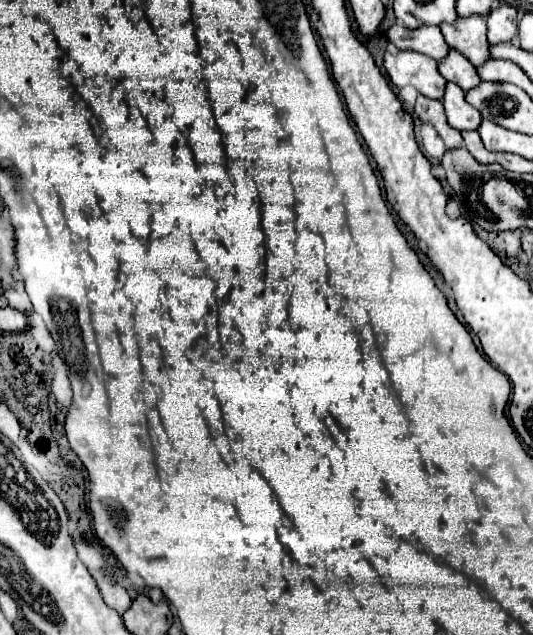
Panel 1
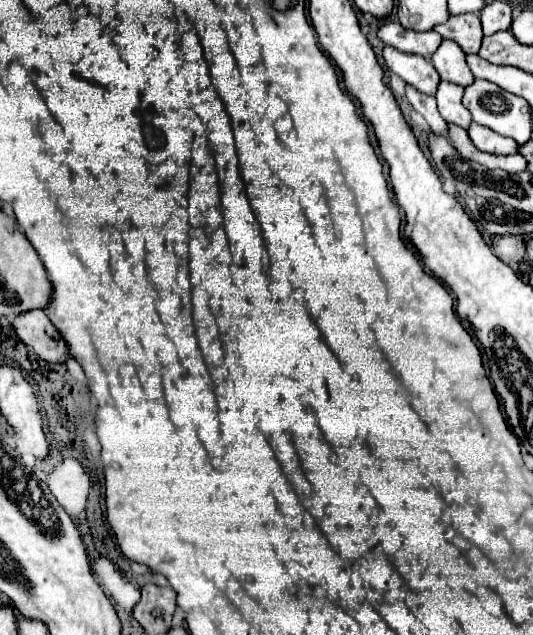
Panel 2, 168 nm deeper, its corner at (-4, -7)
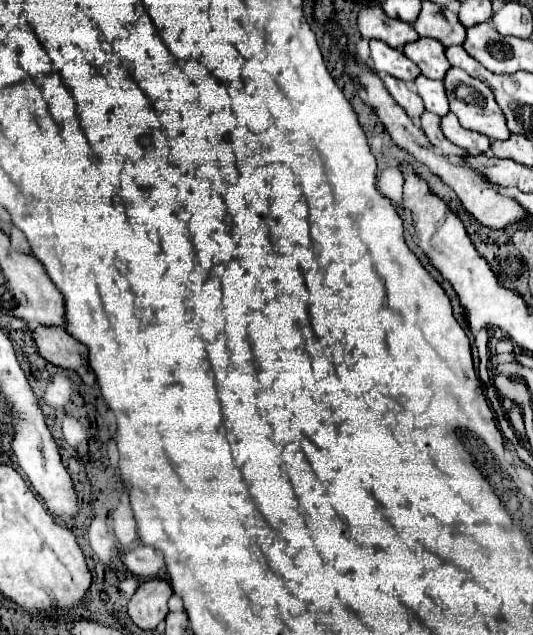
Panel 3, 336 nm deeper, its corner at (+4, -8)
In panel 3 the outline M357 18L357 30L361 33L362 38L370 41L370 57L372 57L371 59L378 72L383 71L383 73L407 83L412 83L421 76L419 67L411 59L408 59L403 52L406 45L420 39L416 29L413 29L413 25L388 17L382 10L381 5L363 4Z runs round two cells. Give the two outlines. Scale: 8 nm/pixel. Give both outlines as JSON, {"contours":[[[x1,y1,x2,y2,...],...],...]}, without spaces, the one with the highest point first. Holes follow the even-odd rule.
{"contours":[[[363,4,357,18,357,30,364,39,379,39,397,50,420,39,413,25,388,17,381,5]],[[379,39,369,41,370,57,378,72,383,71,383,73,407,83,412,83,421,76,419,67,404,55,403,50,389,47,387,43,379,41]]]}

